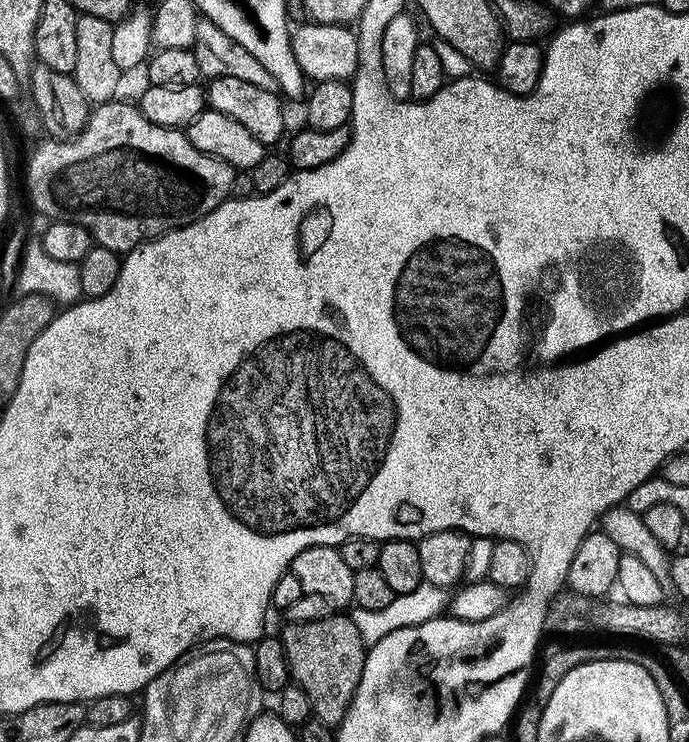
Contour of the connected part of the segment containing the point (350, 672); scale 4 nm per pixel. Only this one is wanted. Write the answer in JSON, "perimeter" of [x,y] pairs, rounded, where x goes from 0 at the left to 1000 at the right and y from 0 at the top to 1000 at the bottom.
{"perimeter":[[[483,827],[462,838],[414,840],[409,861],[422,915],[450,941],[457,969],[478,978],[491,978],[504,962],[509,943],[525,914],[531,869],[509,829]]]}

